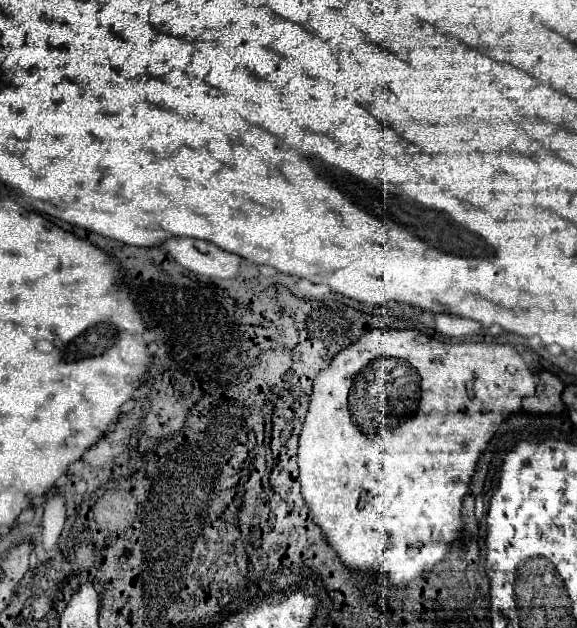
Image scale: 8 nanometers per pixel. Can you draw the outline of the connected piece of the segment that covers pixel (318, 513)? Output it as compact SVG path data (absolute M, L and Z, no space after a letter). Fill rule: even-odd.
M370 330L356 344L338 352L330 364L330 370L322 370L314 380L314 392L310 396L310 408L304 420L298 446L298 468L300 468L300 486L312 520L320 526L322 536L328 546L338 554L340 562L356 572L358 576L370 578L376 570L386 570L388 580L394 586L420 580L426 570L434 568L446 558L452 544L460 538L462 532L462 498L470 490L470 480L476 472L476 464L490 440L496 436L498 428L506 418L522 410L522 400L534 396L534 378L528 366L522 362L518 352L512 346L504 344L444 344L438 340L428 340L417 330Z

